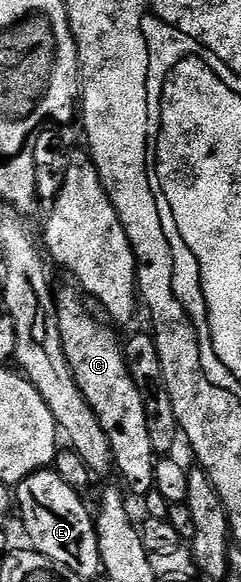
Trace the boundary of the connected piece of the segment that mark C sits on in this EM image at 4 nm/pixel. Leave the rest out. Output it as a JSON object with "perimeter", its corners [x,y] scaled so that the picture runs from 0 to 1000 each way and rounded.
{"perimeter":[[[320,495],[237,498],[232,522],[257,595],[349,686],[378,696],[415,734],[444,744],[473,777],[469,804],[481,809],[490,804],[494,816],[523,825],[519,838],[539,838],[573,857],[589,857],[639,838],[647,790],[631,754],[614,754],[614,723],[598,720],[589,680],[548,651],[539,631],[523,625],[510,588],[490,588],[485,576],[452,565],[461,560],[419,543],[407,546],[373,540],[353,521],[361,522],[344,505]]]}

